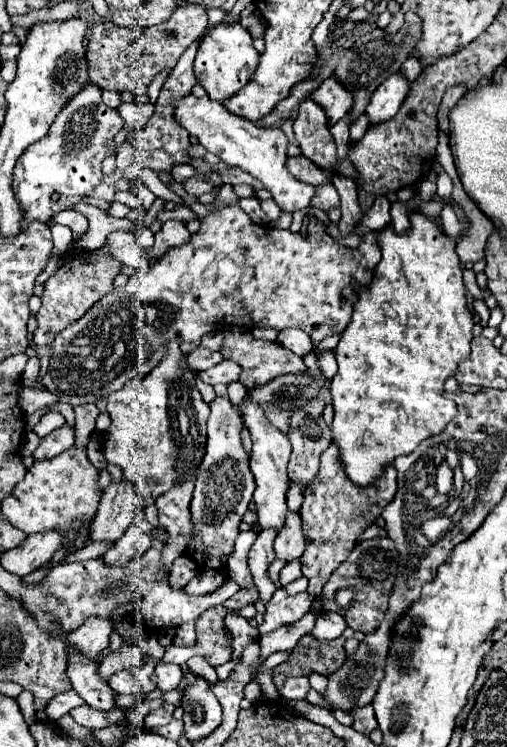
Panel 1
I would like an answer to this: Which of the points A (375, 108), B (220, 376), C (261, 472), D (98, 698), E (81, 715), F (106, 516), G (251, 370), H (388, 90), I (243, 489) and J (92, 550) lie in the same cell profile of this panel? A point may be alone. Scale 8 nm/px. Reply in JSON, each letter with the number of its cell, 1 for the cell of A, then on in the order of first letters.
{"A":1,"B":2,"C":3,"D":4,"E":5,"F":6,"G":7,"H":1,"I":8,"J":9}

